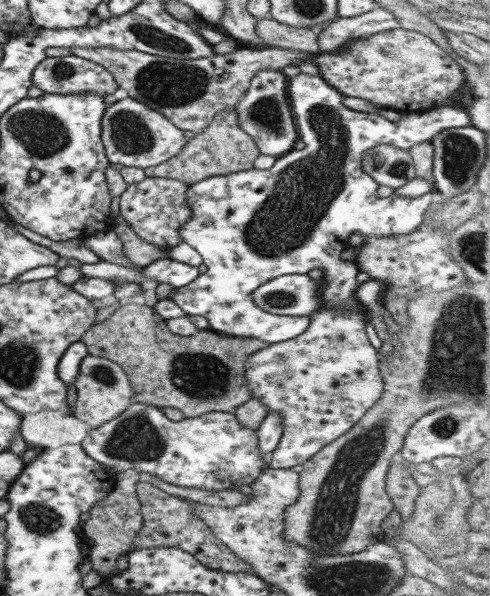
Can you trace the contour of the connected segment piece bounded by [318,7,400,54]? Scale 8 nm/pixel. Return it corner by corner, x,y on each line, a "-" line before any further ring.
384,7
352,18
339,17
318,32
320,53
336,54
351,40
368,38
377,32
394,30
399,26
394,13

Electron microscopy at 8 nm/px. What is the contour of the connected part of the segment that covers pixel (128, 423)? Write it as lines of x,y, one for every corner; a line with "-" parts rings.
133,402
123,414
91,429
82,441
83,451
105,466
113,466
117,473
134,469
144,476
156,476
168,484
184,486
184,488
200,488
200,490
237,490
240,486
251,484
263,473
264,458
258,446
257,431
244,426
229,412
207,412
205,415
170,420
160,406

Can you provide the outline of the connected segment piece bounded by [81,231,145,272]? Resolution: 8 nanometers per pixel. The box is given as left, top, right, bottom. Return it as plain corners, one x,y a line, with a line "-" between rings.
99,231
91,237
81,239
81,242
86,248
89,248
91,254
98,256
102,261
111,262
118,266
127,266
137,272
145,270
145,267
138,266
127,259
122,241
114,231

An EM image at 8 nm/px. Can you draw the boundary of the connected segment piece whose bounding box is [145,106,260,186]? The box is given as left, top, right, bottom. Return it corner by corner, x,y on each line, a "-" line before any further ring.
232,106
226,110
221,110
202,133
196,133
193,138
190,138
180,154
169,158
158,166
145,168
145,175
154,178
170,177
174,180
181,180
190,186
192,183
200,182
209,176
222,176
250,170
254,168
254,160
258,156
260,156
260,151
255,140
240,129
238,113

